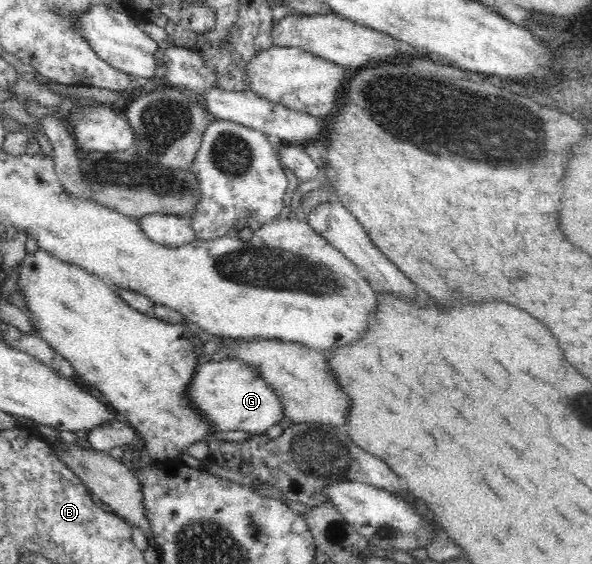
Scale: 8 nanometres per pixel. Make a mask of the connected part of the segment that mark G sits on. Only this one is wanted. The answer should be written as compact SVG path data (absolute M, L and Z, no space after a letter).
M226 358L198 364L187 387L187 400L215 431L265 432L285 417L283 405L257 371L243 361Z

